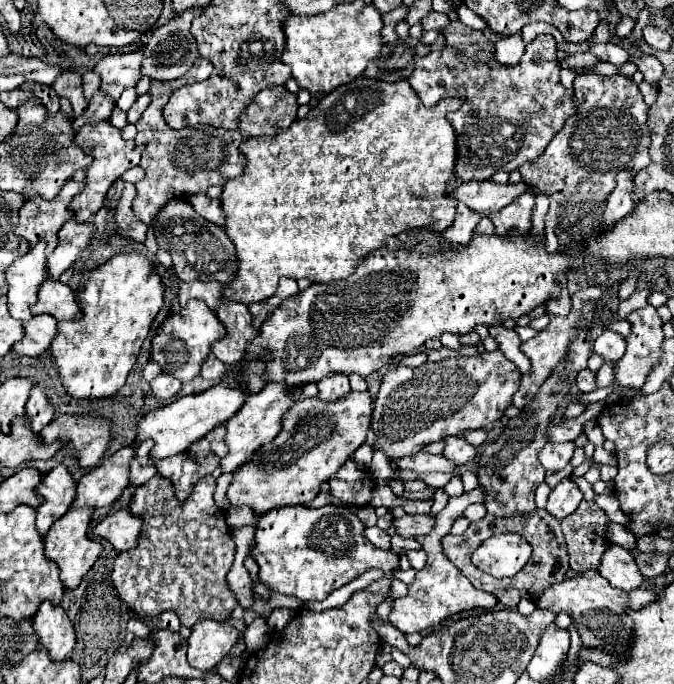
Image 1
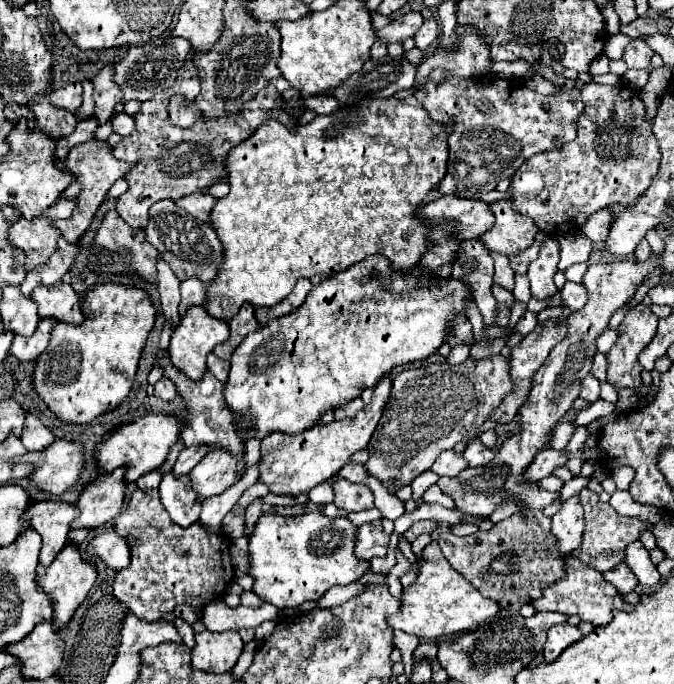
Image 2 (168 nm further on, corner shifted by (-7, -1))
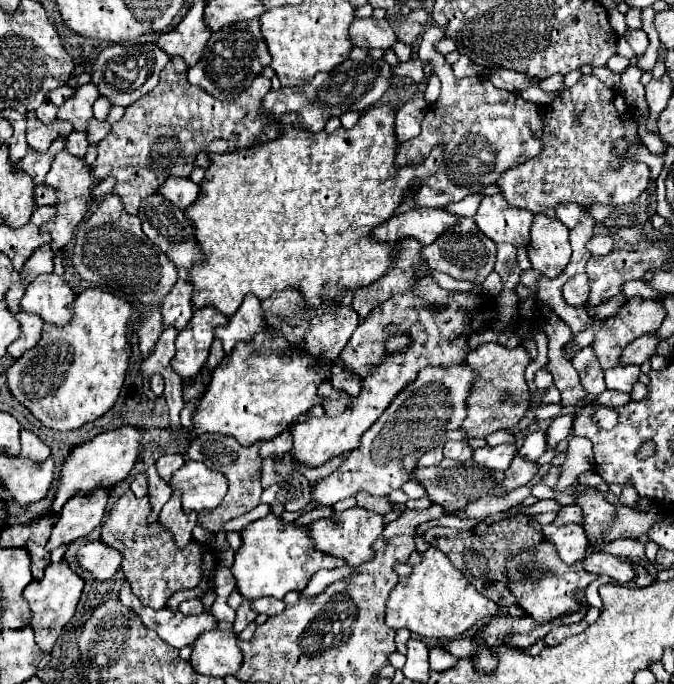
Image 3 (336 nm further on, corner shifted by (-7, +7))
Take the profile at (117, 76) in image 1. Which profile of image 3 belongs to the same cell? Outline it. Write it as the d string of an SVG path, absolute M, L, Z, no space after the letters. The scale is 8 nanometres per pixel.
M89 82L85 86L75 88L75 94L65 100L59 110L57 110L57 118L59 120L67 120L73 124L75 130L85 132L87 130L87 122L93 118L93 102L99 98L97 88Z

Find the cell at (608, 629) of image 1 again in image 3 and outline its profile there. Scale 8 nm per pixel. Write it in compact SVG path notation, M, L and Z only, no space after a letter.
M547 538L541 544L533 546L531 550L523 550L521 554L513 556L507 562L505 576L509 580L507 586L509 586L511 594L517 598L517 606L521 606L523 612L535 620L537 626L547 624L557 616L577 612L579 604L577 604L573 592L587 588L589 582L597 578L597 576L585 572L581 566L565 566L565 562L561 562L561 558L557 558L557 550L555 550L553 542Z

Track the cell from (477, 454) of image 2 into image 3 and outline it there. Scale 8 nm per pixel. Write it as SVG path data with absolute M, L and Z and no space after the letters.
M501 444L501 446L483 446L483 448L477 448L475 454L473 454L473 460L485 468L491 468L491 470L507 470L511 466L511 460L515 456L517 448L515 444Z

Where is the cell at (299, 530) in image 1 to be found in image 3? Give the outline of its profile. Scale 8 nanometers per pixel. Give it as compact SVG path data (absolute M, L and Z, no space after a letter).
M267 514L241 530L241 546L235 552L231 574L235 576L237 592L247 600L257 600L263 596L283 598L291 590L303 590L317 570L339 568L343 564L345 562L341 562L341 558L317 554L309 542L309 532L305 526L285 524L277 516Z

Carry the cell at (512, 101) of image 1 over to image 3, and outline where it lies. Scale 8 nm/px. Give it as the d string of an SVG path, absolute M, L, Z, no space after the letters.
M443 56L439 60L429 58L429 64L441 80L439 100L425 114L421 134L403 142L395 156L397 166L407 166L427 158L433 146L443 144L441 168L409 194L415 200L415 208L441 208L495 184L509 166L517 166L517 162L525 162L525 158L541 152L543 134L543 110L537 104L525 102L517 92L499 90L489 80L477 76L455 78Z

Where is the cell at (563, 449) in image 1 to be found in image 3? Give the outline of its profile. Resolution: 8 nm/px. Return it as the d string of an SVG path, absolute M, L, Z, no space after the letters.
M517 454L517 458L513 460L513 466L505 472L505 480L499 484L499 486L495 486L493 490L491 490L491 494L493 496L505 496L505 494L509 494L509 492L513 492L515 488L519 488L519 486L525 486L535 474L537 474L537 470L539 470L539 466L535 464L535 462L527 462L527 460L523 460L519 454Z

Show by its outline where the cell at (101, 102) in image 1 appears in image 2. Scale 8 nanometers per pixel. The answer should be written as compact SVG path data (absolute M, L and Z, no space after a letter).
M95 118L79 120L79 122L77 122L75 132L73 132L73 134L69 134L69 136L65 136L65 138L63 138L63 144L65 144L67 148L73 148L75 144L81 144L81 142L85 142L85 140L93 138L97 128L99 128L99 122L97 122Z

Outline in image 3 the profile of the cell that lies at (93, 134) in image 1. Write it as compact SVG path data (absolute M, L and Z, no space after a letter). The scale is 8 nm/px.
M61 150L55 156L51 172L45 178L45 184L51 186L57 192L57 204L55 204L57 216L47 222L47 232L51 234L51 250L53 252L57 252L63 246L67 246L69 240L73 238L77 226L85 220L87 208L89 208L89 200L91 200L91 184L93 182L95 182L95 178L91 174L91 168L85 166L83 158L77 158L73 154L69 154L67 150Z

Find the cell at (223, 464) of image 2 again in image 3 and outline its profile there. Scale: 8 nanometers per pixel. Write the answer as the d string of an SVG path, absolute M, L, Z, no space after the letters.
M185 460L169 480L169 486L181 492L185 514L217 508L227 494L225 478L195 460Z

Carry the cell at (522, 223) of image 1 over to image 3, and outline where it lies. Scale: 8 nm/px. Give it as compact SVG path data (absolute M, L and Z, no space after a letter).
M495 194L481 200L475 222L479 230L497 244L509 242L513 246L525 246L529 242L533 214L529 214L529 210L509 206L501 194Z

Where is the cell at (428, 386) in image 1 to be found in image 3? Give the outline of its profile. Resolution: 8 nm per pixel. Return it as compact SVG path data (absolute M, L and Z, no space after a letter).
M465 364L449 366L449 368L425 368L417 376L415 382L409 384L383 412L383 416L363 434L361 446L345 458L345 462L327 478L317 482L313 486L311 500L315 508L319 506L333 506L335 502L355 496L357 492L369 492L373 496L389 496L389 492L399 490L405 482L411 480L411 472L417 466L417 460L431 448L439 446L439 440L461 426L461 418L465 418L465 394L469 394L469 382L473 382L473 370L469 370Z

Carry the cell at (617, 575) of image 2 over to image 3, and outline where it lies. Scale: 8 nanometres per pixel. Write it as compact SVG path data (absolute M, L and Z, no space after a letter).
M589 552L585 556L585 560L581 562L583 568L591 574L605 574L609 578L613 578L613 582L617 584L627 584L635 578L633 568L629 566L629 562L613 556L613 554L603 554L603 552Z

